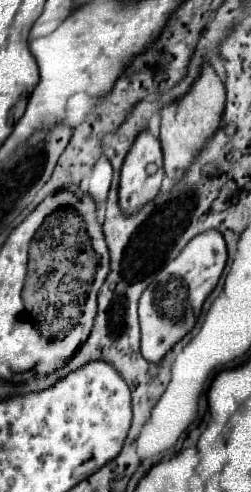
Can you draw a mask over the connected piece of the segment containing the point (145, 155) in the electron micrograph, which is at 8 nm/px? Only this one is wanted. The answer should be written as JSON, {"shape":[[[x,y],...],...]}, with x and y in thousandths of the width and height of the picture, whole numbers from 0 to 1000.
{"shape":[[[574,264],[534,297],[518,301],[494,337],[486,337],[486,358],[478,358],[478,423],[502,439],[526,439],[534,431],[550,431],[550,423],[566,423],[566,415],[590,415],[598,407],[614,407],[614,398],[629,398],[637,390],[637,374],[653,362],[653,341],[645,341],[645,305],[637,305],[637,289],[590,268]]]}

